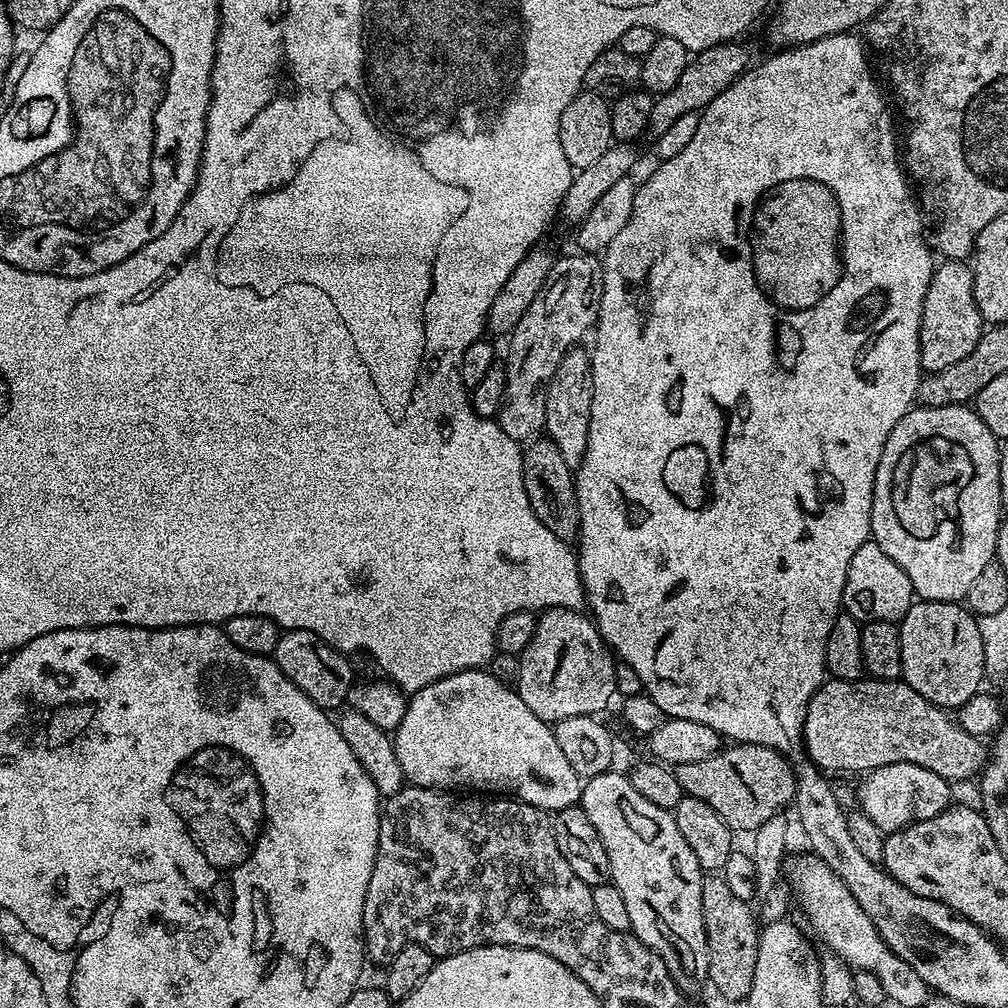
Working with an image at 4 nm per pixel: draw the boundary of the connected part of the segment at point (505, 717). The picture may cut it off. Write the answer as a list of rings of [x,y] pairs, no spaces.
[[[471,668],[458,674],[450,674],[446,678],[438,678],[438,682],[430,682],[422,690],[411,693],[406,714],[402,714],[402,722],[396,727],[392,736],[392,745],[398,756],[398,766],[402,766],[402,774],[409,785],[418,788],[439,788],[441,790],[471,790],[476,794],[503,794],[505,797],[520,800],[523,804],[529,804],[540,809],[545,814],[555,814],[561,812],[563,808],[571,808],[580,803],[580,790],[582,778],[570,766],[570,762],[562,755],[562,749],[558,746],[558,738],[554,738],[552,733],[553,725],[547,720],[538,718],[526,702],[516,692],[515,687],[503,684],[496,676],[491,676],[488,670]]]

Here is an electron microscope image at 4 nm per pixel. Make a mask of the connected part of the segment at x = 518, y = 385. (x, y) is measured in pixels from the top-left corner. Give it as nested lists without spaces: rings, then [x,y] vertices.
[[[575,254],[565,260],[557,259],[552,266],[552,274],[547,286],[530,302],[530,310],[522,314],[522,322],[510,333],[512,345],[508,348],[508,381],[504,391],[504,401],[500,407],[498,427],[510,434],[517,442],[528,442],[544,432],[546,422],[546,390],[550,386],[550,378],[554,378],[554,370],[558,370],[558,362],[569,350],[581,343],[584,335],[595,329],[596,319],[600,313],[600,303],[604,293],[604,266],[595,255]]]

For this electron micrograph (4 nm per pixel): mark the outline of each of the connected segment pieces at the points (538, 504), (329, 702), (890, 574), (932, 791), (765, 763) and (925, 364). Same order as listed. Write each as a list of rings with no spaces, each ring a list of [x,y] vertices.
[[[547,438],[533,439],[523,449],[522,455],[522,482],[526,498],[530,498],[530,510],[534,510],[540,527],[550,530],[550,534],[558,534],[558,538],[575,541],[580,535],[580,511],[573,465],[562,458],[558,446]]]
[[[301,628],[285,631],[276,647],[274,659],[282,674],[286,674],[286,678],[290,678],[290,682],[294,682],[294,686],[298,686],[298,690],[302,690],[302,694],[320,708],[339,709],[347,701],[354,683],[352,668],[348,665],[349,657],[331,648],[325,640],[318,638],[318,634]]]
[[[874,542],[858,546],[854,558],[850,558],[850,570],[846,570],[846,586],[844,587],[843,611],[855,620],[891,620],[899,622],[910,610],[914,602],[914,593],[910,578],[906,578],[906,570],[894,562],[894,558],[886,555],[886,550]]]
[[[898,762],[890,766],[873,768],[860,784],[859,811],[865,812],[881,832],[891,834],[915,824],[917,820],[929,820],[942,814],[953,803],[952,785],[934,770],[914,766],[910,762]]]
[[[738,744],[721,747],[716,755],[702,758],[702,762],[686,762],[675,765],[674,768],[678,782],[686,796],[702,798],[706,806],[711,806],[731,828],[733,833],[748,832],[754,834],[762,826],[762,822],[770,822],[777,814],[785,811],[784,807],[791,805],[796,799],[796,775],[792,772],[792,765],[780,753],[757,744]]]
[[[944,260],[935,265],[920,319],[920,367],[925,373],[941,372],[954,362],[962,362],[976,349],[986,331],[974,302],[974,278],[971,267],[958,260]]]

